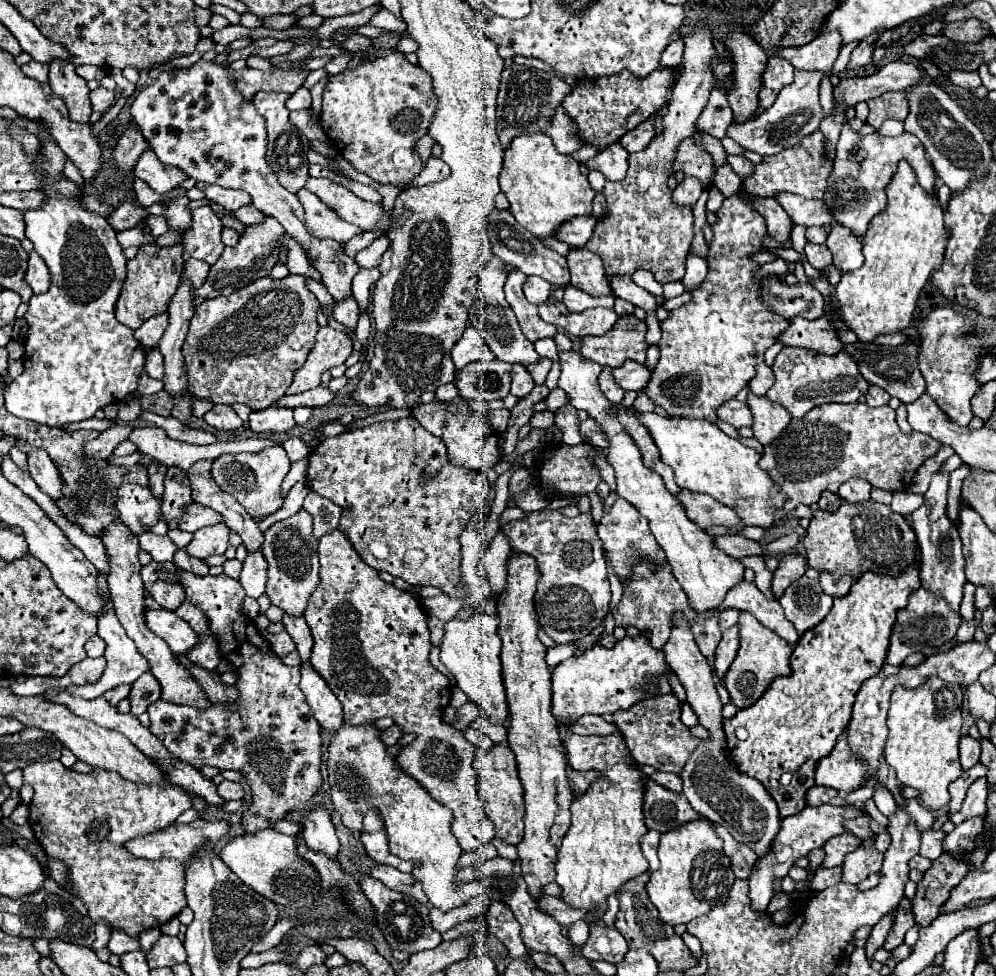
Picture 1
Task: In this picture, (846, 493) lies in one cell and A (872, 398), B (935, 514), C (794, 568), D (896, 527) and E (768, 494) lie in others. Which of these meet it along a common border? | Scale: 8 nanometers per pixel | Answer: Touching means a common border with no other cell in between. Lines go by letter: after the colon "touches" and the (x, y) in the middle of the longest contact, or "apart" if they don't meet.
A: apart
B: apart
C: apart
D: touches (856, 503)
E: apart

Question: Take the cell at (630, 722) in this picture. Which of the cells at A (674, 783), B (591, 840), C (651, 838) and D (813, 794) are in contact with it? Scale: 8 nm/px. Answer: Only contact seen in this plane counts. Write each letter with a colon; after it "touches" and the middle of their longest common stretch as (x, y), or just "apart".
A: touches (669, 771)
B: touches (629, 748)
C: apart
D: apart

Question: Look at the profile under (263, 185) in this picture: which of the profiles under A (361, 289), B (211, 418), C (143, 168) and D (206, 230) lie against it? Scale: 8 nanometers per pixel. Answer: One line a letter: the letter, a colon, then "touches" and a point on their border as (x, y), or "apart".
A: touches (351, 281)
B: apart
C: touches (168, 163)
D: apart

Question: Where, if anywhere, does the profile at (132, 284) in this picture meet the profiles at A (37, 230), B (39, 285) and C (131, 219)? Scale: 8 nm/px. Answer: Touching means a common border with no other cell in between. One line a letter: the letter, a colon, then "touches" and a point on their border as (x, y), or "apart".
A: touches (117, 300)
B: apart
C: apart

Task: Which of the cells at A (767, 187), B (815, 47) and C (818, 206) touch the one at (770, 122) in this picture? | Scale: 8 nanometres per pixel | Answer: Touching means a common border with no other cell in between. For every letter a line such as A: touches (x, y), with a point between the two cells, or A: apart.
A: touches (781, 150)
B: touches (810, 69)
C: apart

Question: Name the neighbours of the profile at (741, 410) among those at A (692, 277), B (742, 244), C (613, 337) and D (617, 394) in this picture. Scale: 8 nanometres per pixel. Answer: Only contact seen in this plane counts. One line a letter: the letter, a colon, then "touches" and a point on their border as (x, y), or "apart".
A: apart
B: touches (720, 405)
C: apart
D: apart

